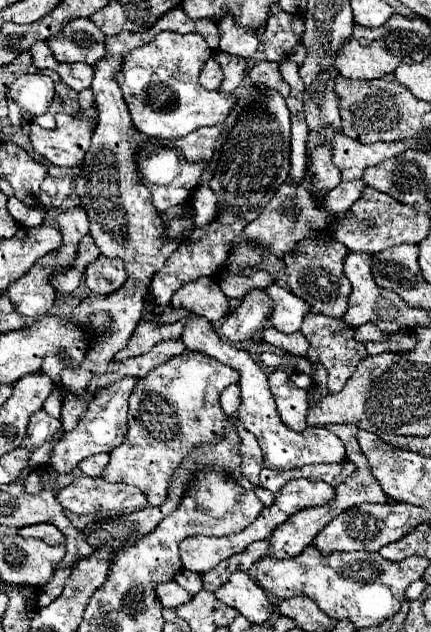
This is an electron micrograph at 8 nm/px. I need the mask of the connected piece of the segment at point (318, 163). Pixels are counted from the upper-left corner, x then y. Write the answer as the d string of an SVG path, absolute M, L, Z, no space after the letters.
M328 145L312 151L312 163L308 163L308 169L314 173L314 193L320 195L324 189L332 189L340 183L340 171L330 159Z

